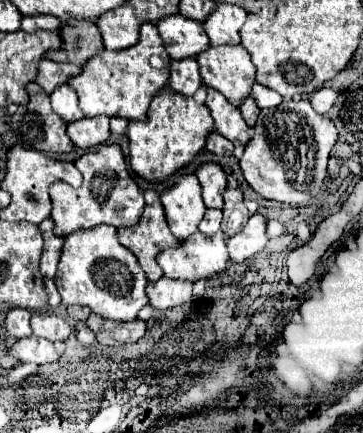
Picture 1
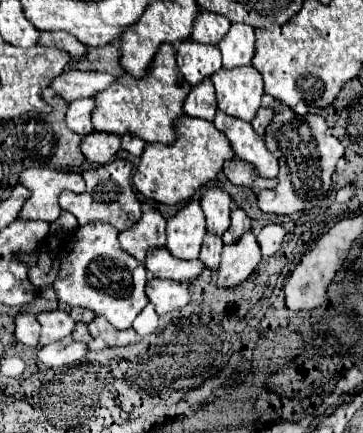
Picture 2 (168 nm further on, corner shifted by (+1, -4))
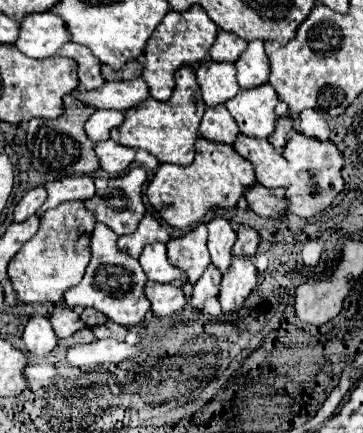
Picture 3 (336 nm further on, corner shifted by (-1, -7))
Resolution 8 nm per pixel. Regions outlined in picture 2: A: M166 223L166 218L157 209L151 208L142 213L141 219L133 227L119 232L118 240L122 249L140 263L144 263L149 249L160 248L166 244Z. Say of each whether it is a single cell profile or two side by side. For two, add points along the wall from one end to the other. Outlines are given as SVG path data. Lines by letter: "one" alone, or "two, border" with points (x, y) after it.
A: one

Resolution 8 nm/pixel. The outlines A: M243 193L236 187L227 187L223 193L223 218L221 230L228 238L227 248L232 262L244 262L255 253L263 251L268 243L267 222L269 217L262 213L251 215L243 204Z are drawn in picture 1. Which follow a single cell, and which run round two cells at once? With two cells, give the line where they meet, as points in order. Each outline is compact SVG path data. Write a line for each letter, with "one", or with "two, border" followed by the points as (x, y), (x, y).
A: two, border (251, 215), (241, 229), (229, 237)

